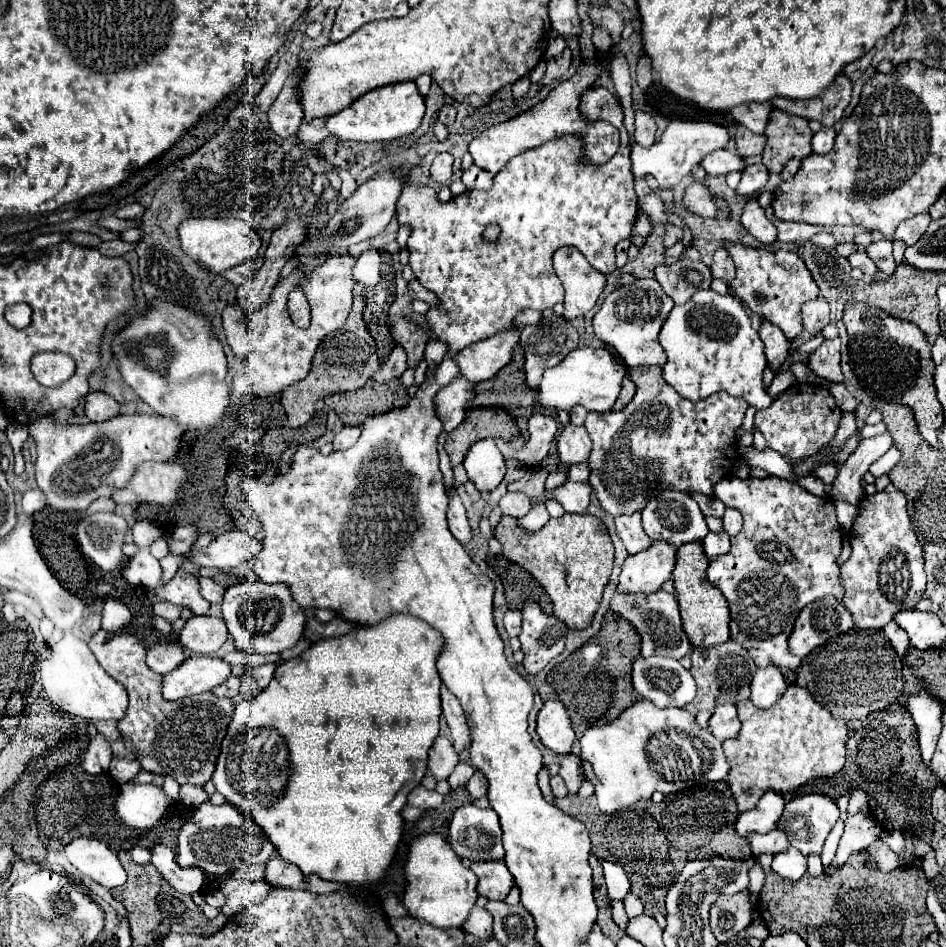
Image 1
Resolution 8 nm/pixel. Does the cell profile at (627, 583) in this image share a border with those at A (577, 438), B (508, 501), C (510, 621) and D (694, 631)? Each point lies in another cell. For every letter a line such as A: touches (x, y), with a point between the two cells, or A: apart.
A: apart
B: apart
C: apart
D: touches (675, 562)

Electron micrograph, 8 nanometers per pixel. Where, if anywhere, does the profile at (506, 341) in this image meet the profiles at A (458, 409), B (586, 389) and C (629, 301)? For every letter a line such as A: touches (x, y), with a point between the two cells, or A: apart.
A: touches (468, 380)
B: apart
C: apart

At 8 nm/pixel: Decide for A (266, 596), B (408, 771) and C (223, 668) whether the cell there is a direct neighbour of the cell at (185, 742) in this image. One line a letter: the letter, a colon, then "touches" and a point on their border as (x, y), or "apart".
A: apart
B: touches (229, 723)
C: touches (180, 698)

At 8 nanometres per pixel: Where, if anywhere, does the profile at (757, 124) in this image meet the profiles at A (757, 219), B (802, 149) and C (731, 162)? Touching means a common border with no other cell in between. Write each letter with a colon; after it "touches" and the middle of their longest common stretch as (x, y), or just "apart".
A: apart
B: touches (767, 120)
C: apart

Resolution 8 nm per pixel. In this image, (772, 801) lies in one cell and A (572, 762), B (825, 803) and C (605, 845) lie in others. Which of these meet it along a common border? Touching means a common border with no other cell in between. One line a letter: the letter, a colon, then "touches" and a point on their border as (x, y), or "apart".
A: apart
B: touches (780, 815)
C: touches (734, 827)

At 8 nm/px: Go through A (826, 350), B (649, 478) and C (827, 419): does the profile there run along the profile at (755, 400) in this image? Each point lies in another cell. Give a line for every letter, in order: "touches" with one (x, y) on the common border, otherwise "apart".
A: apart
B: touches (701, 399)
C: touches (765, 407)

